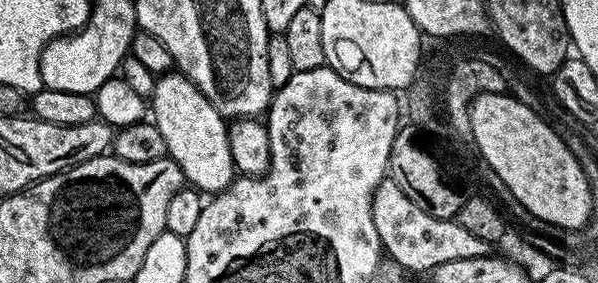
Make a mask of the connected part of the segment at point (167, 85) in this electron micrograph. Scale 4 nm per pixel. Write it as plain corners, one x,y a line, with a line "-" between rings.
162,73
155,78
152,121
164,136
167,156
178,162
183,180
189,186
203,193
217,193
234,182
236,172
228,149
227,120
189,77
181,73

